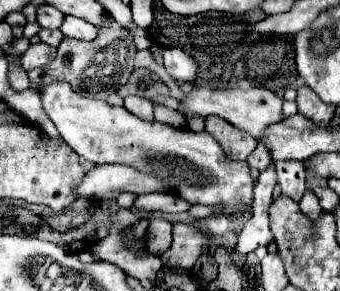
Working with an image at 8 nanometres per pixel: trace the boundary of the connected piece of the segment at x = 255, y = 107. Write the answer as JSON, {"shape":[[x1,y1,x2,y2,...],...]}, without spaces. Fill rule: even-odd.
{"shape":[[253,86,248,90,232,88,232,90,212,90,212,88,192,88,190,94,182,100,184,116,220,116,234,124,236,128,252,134,256,140,264,140,266,128,282,122,282,98,278,98,268,88]]}

